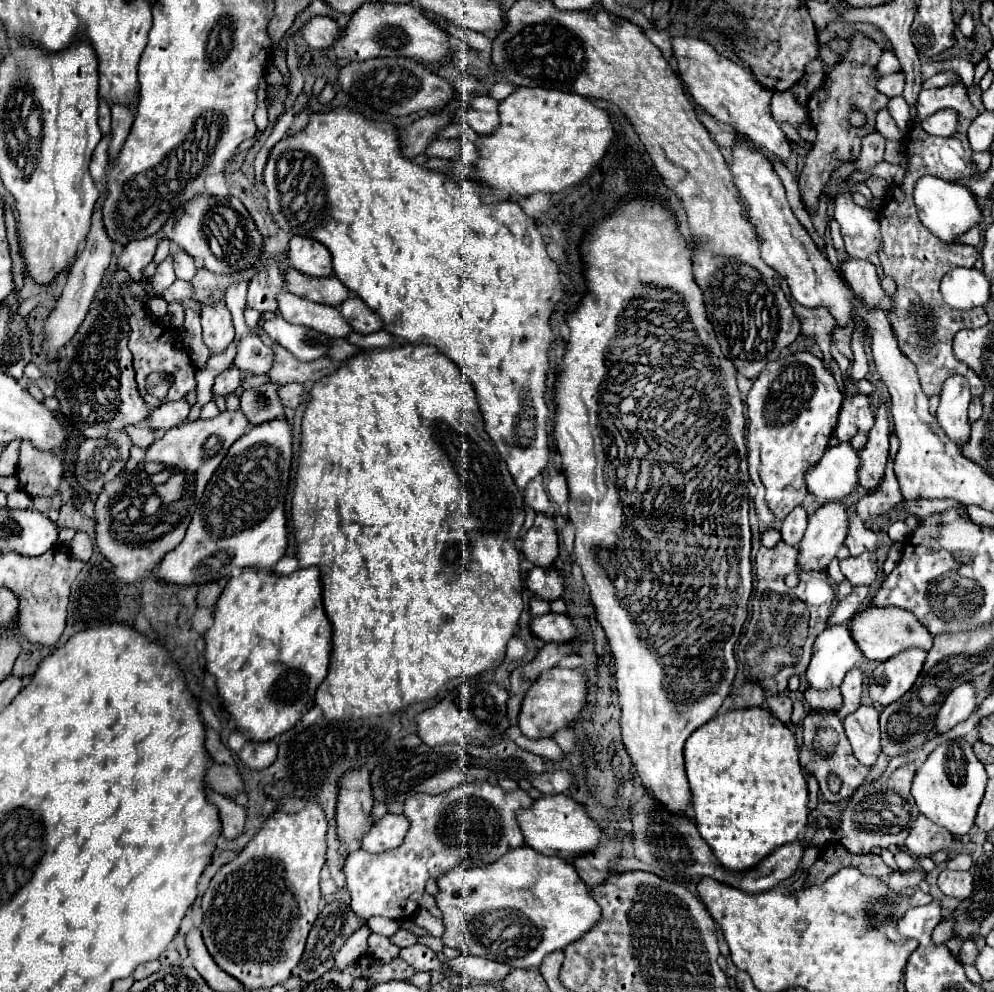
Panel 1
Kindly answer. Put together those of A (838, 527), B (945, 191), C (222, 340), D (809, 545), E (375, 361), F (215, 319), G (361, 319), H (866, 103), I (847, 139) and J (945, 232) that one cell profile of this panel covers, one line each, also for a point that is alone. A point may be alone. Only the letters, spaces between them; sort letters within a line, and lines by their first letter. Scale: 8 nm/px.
A D
B J
C F
E
G
H I

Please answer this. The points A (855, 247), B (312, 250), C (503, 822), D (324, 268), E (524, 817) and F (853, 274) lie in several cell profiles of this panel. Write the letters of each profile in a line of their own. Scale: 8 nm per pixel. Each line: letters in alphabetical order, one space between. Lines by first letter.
A
B D
C
E
F

